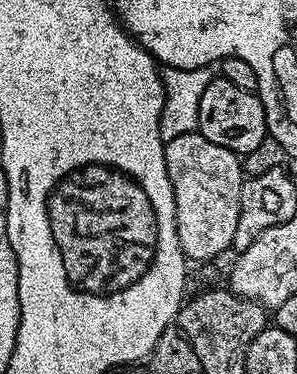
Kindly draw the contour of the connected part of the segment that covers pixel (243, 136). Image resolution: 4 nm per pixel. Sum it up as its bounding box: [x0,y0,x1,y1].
[196,77,266,157]

